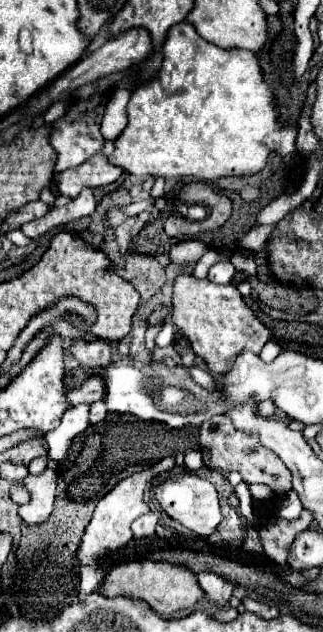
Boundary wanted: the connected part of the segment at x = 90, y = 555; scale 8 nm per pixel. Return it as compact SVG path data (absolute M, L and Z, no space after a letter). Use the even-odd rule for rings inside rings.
M165 458L161 462L157 462L155 466L151 466L149 470L143 470L143 472L137 472L121 482L117 482L113 486L113 490L109 490L95 506L95 512L93 512L93 518L81 538L81 546L79 546L79 552L77 552L77 558L81 562L81 584L79 584L79 602L85 602L85 598L93 592L99 592L99 588L103 586L103 580L105 580L105 570L103 566L99 564L109 552L115 552L115 550L121 550L131 538L131 522L143 514L149 512L149 506L143 502L143 494L145 494L145 488L147 484L159 476L161 472L167 472L175 466L175 460L173 458Z

